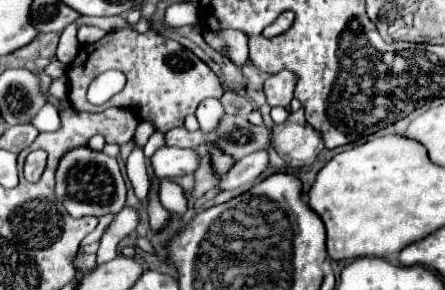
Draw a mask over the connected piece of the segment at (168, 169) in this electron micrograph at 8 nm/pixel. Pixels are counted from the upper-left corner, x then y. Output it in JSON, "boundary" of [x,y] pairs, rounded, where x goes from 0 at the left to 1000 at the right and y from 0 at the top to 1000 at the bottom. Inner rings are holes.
{"boundary":[[[362,503],[339,545],[339,579],[353,614],[389,614],[429,600],[443,579],[443,531],[429,510],[393,510],[393,503]]]}

